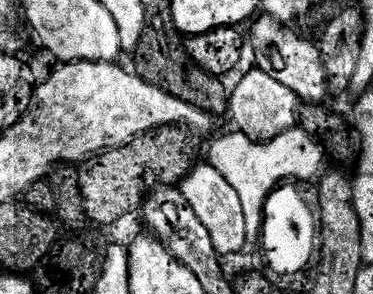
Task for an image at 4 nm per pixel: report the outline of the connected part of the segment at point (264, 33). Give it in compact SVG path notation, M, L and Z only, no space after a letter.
M267 16L257 17L251 26L250 46L251 49L252 46L256 49L256 58L260 61L257 62L259 69L272 74L275 80L290 88L301 103L320 104L325 101L324 97L329 97L328 77L322 64L322 52L313 39L311 42L310 39L303 38L302 35L295 34L292 28L286 28L285 23Z

